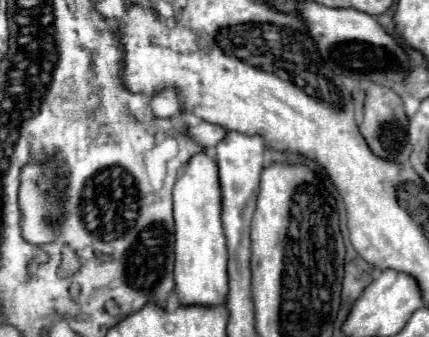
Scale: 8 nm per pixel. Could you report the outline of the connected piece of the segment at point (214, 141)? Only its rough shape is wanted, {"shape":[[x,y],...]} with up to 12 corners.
{"shape":[[201,122],[187,128],[191,140],[205,150],[223,140],[227,130],[221,126]]}

